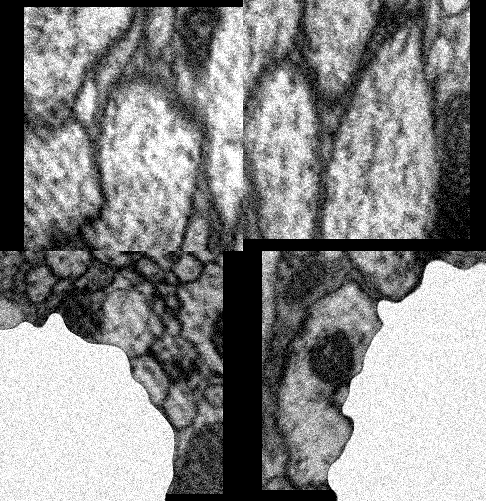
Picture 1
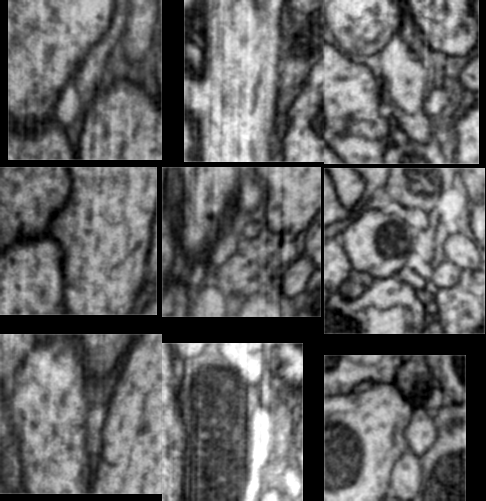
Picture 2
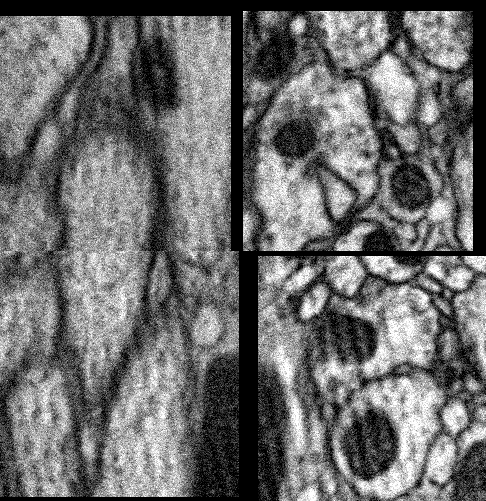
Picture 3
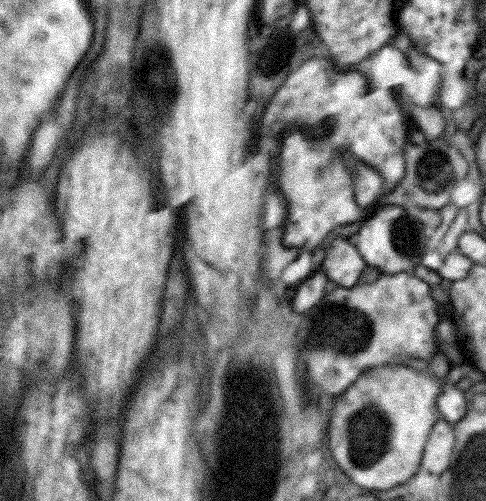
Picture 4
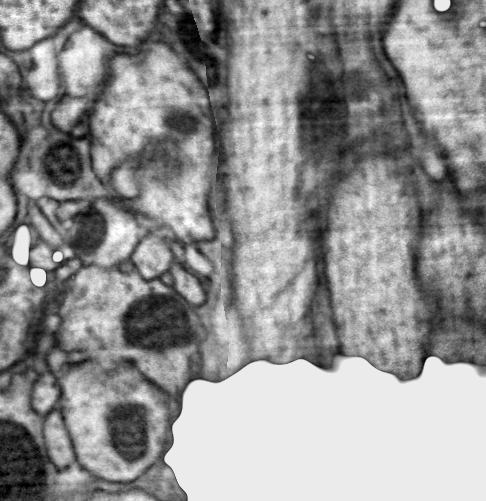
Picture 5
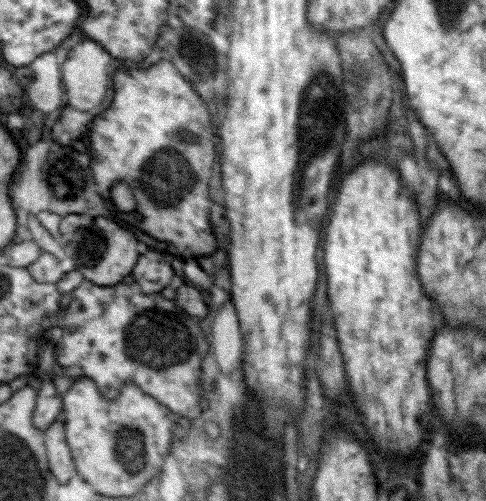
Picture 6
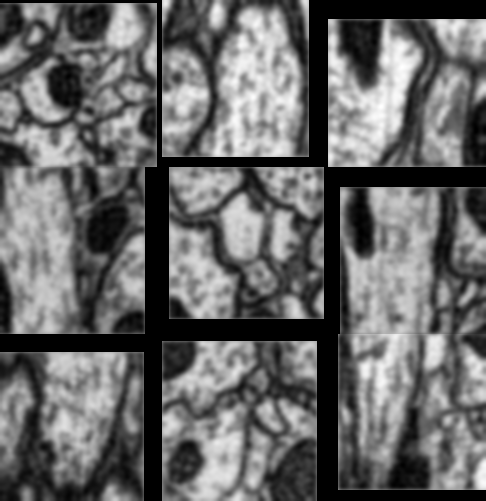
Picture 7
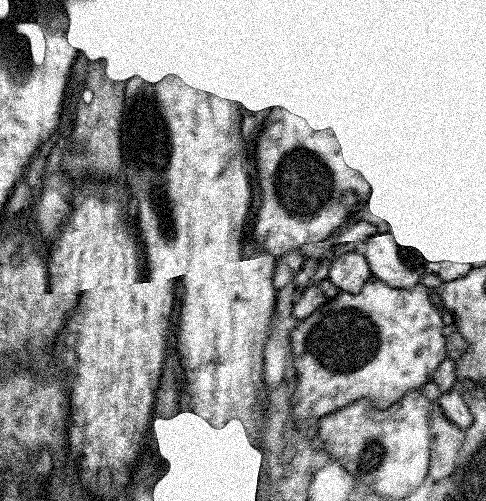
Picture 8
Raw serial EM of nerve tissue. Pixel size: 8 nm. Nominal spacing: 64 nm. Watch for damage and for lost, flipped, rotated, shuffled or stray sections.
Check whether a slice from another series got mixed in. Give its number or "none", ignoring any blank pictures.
none

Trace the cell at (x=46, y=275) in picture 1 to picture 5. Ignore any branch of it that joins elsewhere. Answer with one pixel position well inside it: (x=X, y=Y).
(x=189, y=288)

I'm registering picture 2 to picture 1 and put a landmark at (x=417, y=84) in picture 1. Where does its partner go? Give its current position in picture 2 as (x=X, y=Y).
(x=168, y=356)

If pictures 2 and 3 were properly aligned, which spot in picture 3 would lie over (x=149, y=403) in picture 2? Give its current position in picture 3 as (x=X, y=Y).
(x=144, y=405)

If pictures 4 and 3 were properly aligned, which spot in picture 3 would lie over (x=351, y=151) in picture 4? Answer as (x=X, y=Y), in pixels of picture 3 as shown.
(x=326, y=167)

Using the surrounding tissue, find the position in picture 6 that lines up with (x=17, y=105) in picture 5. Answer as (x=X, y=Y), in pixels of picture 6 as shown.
(x=18, y=118)

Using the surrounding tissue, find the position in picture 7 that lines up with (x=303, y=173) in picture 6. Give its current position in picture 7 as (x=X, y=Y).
(x=360, y=192)

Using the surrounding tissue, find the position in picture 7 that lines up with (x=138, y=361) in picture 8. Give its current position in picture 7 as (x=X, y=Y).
(x=103, y=379)

